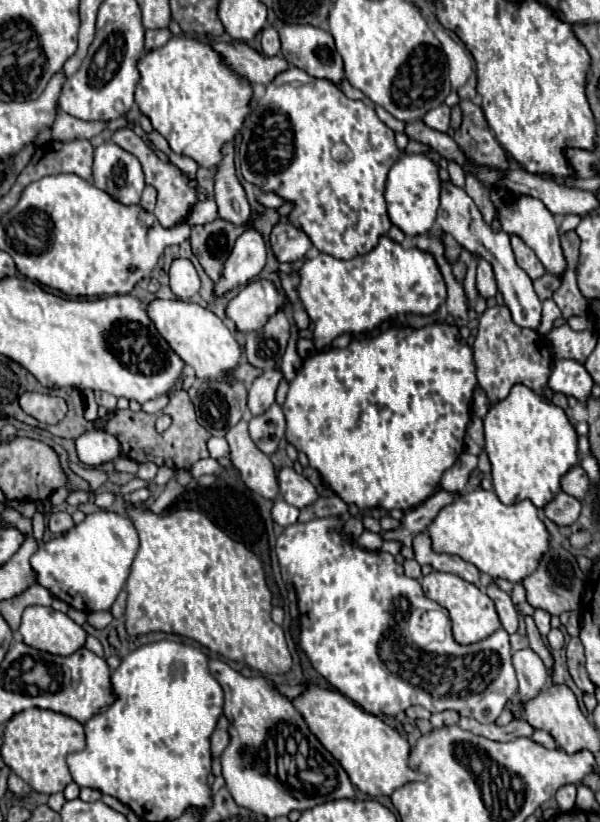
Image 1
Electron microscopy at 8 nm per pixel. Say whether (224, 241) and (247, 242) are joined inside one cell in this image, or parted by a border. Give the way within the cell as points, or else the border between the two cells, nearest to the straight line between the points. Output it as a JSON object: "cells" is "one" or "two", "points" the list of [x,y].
{"cells":"two","points":[[214,284],[220,280],[224,265],[234,248],[236,239],[242,235],[246,227]]}

